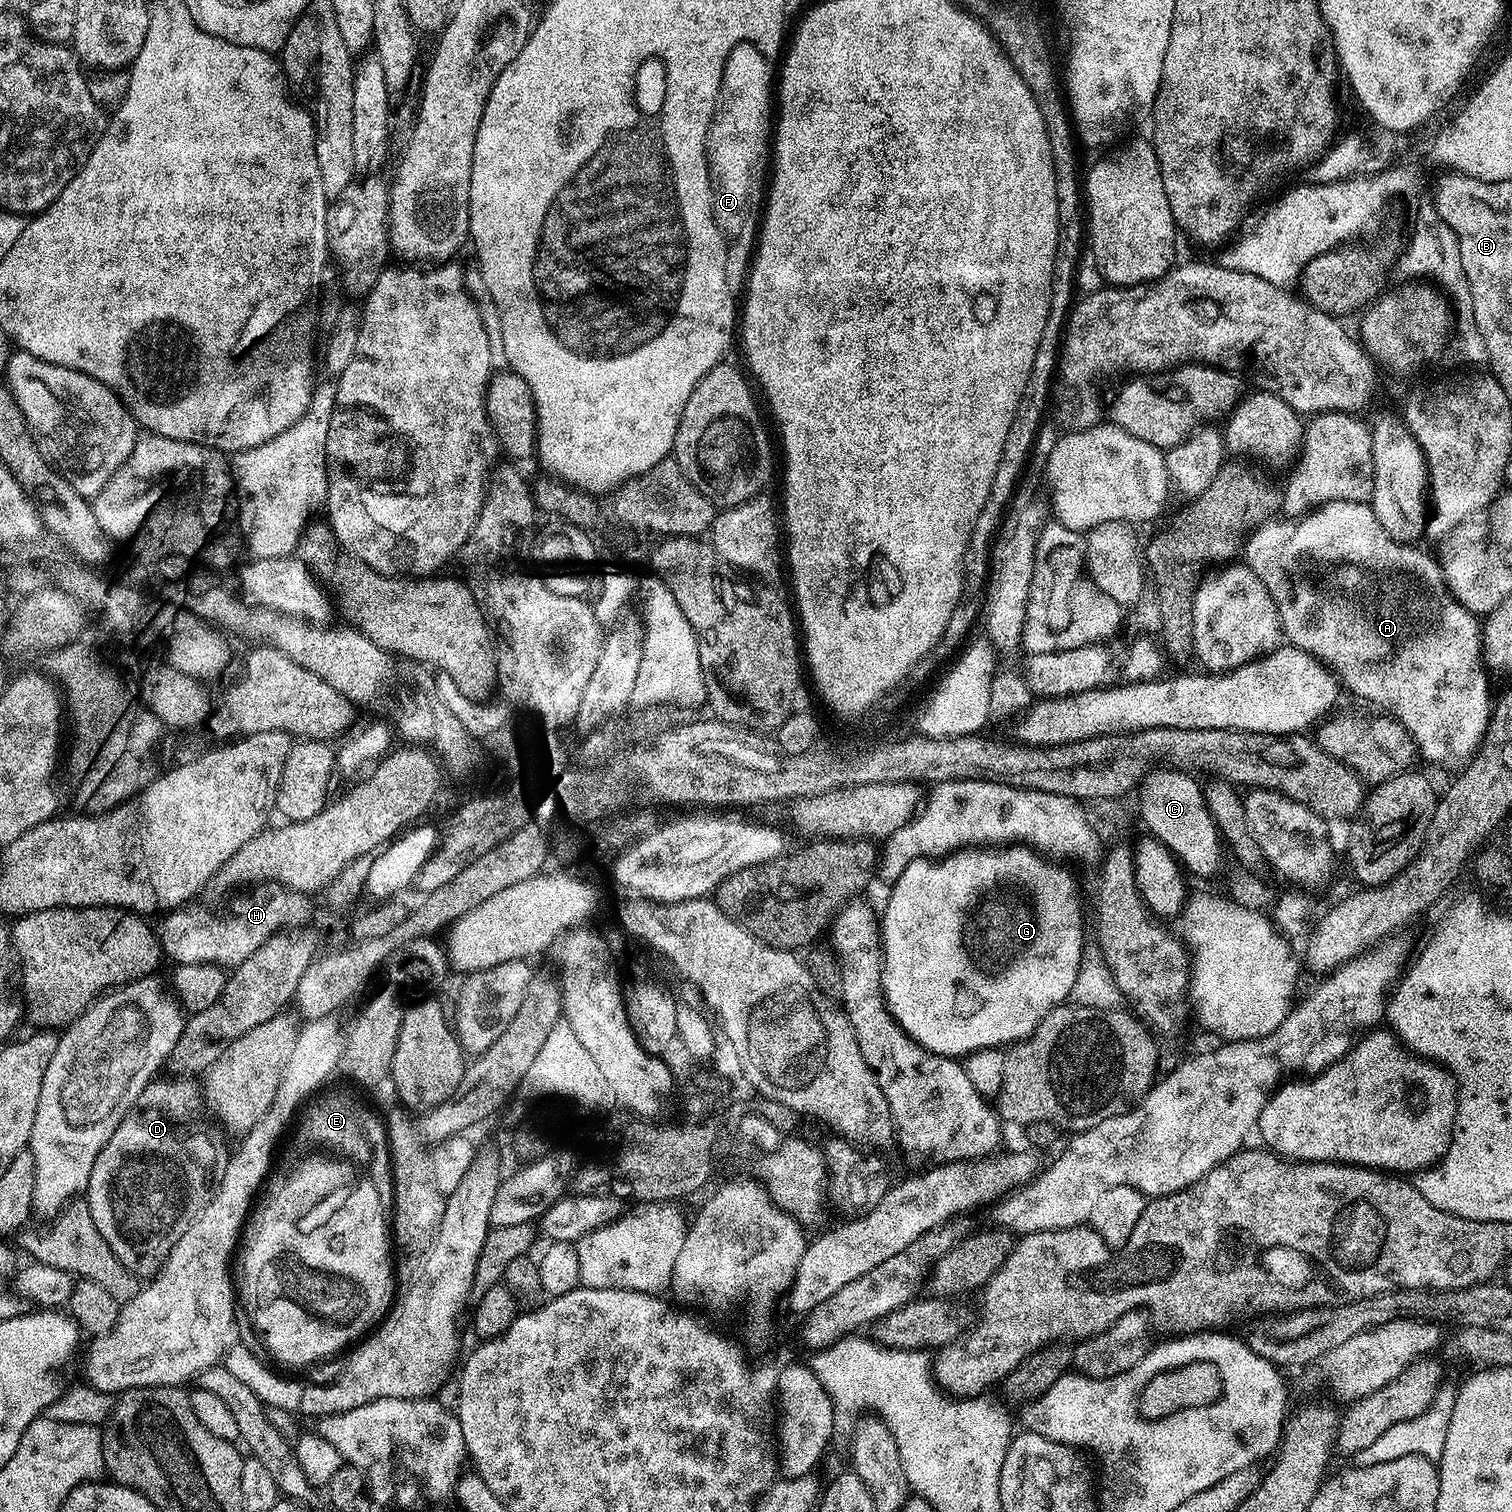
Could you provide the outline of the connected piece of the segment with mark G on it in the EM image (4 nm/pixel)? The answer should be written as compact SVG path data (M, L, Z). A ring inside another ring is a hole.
M973 846L965 848L961 851L954 852L950 856L943 858L925 858L923 860L915 860L910 862L910 866L906 866L906 870L902 870L900 877L891 885L892 897L888 900L888 924L886 920L886 959L884 962L884 987L886 989L886 999L889 1007L892 1009L893 1015L899 1021L903 1031L915 1037L920 1044L930 1049L934 1054L939 1056L950 1056L953 1058L963 1058L969 1052L976 1052L980 1048L994 1048L997 1046L1008 1046L1013 1042L1023 1041L1030 1036L1033 1029L1040 1024L1043 1018L1051 1008L1058 1008L1061 1004L1069 999L1073 990L1077 987L1076 974L1080 966L1080 954L1082 952L1082 944L1084 942L1084 924L1080 921L1080 900L1076 897L1076 880L1064 868L1059 868L1059 863L1049 862L1041 853L1027 846Z

